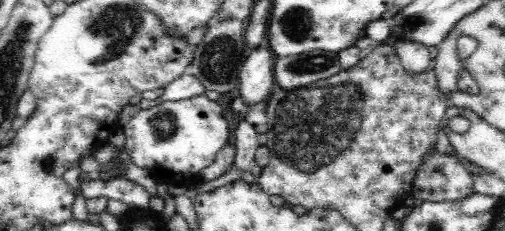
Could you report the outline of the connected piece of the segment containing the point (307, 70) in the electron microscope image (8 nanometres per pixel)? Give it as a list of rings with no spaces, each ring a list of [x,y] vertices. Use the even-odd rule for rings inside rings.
[[[320,49],[290,57],[279,57],[273,67],[275,83],[284,91],[293,91],[296,87],[328,79],[340,70],[339,55]]]

